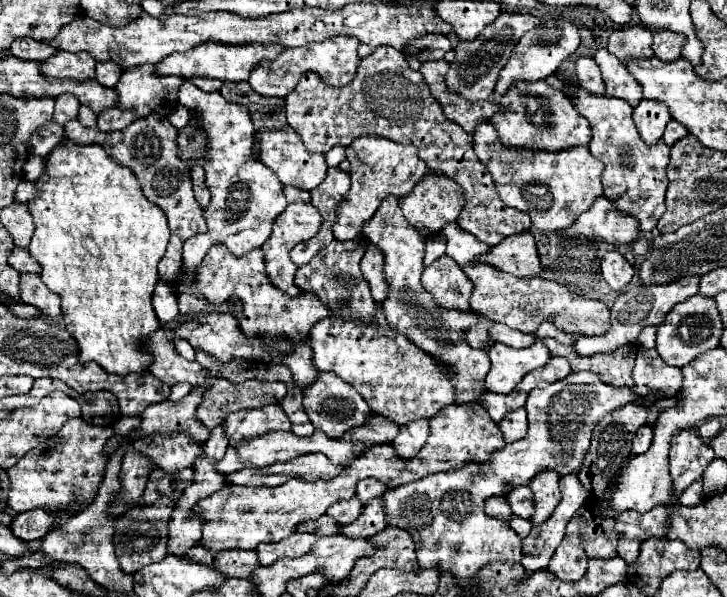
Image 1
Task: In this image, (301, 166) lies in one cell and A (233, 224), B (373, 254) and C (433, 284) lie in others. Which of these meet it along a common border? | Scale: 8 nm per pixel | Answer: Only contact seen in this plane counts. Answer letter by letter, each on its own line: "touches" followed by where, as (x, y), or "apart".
A: touches (272, 170)
B: apart
C: apart

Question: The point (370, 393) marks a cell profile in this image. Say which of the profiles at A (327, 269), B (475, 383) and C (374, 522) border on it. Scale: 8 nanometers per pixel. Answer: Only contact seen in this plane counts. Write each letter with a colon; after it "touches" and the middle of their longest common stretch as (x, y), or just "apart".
A: touches (356, 321)
B: touches (420, 349)
C: apart

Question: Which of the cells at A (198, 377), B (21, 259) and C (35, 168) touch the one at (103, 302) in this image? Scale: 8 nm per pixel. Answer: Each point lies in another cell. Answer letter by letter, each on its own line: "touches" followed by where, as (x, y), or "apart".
A: touches (149, 353)
B: touches (35, 259)
C: touches (43, 172)

